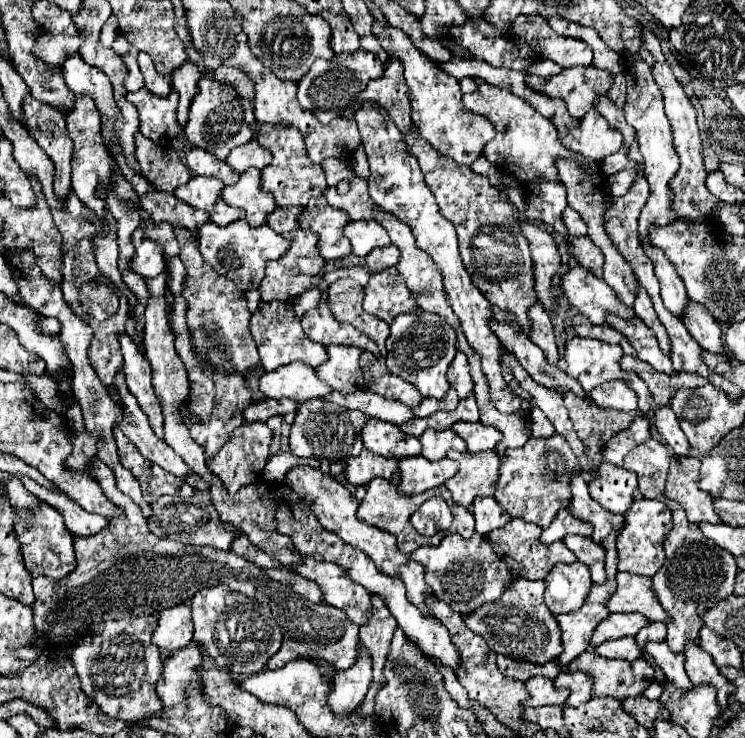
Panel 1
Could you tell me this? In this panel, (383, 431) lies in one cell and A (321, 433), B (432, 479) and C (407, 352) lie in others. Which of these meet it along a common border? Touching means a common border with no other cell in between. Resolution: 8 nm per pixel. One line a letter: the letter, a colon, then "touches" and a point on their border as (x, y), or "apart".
A: touches (360, 433)
B: touches (409, 457)
C: apart

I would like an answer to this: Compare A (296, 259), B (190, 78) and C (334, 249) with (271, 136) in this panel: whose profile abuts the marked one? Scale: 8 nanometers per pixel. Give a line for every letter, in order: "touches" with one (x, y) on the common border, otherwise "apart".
A: apart
B: apart
C: touches (312, 199)

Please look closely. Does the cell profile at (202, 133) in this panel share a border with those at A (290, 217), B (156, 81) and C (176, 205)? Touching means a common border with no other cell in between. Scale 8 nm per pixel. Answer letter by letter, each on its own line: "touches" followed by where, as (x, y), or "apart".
A: apart
B: apart
C: apart

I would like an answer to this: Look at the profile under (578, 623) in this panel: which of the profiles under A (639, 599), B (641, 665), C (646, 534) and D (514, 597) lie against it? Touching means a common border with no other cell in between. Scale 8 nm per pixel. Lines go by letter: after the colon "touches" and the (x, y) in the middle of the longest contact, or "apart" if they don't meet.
A: touches (611, 594)
B: touches (577, 656)
C: touches (616, 552)
D: touches (560, 637)

